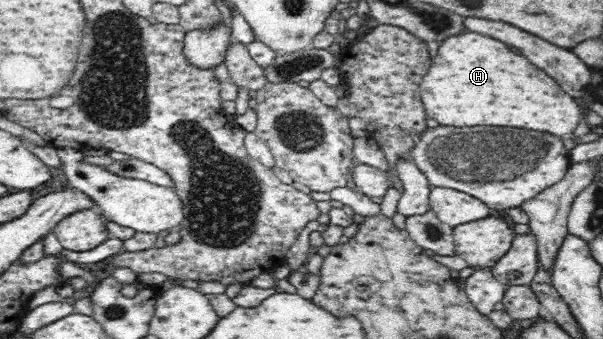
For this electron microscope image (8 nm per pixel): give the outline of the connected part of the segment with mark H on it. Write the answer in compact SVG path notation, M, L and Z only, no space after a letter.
M464 32L451 36L441 44L433 64L420 84L420 97L426 118L433 118L441 126L475 128L476 126L511 126L517 129L541 131L553 137L571 136L582 120L578 100L569 96L553 78L535 68L527 58L511 52L503 42L481 34Z

